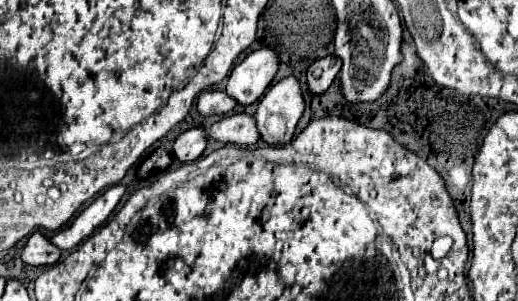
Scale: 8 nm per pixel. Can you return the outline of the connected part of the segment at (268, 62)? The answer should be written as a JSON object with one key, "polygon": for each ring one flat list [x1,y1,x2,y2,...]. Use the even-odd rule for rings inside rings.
{"polygon":[[271,47,257,49,253,53,249,53,231,71,225,93,229,93,239,105,251,105,271,85,275,73,277,73,277,67,279,67,277,53]]}

